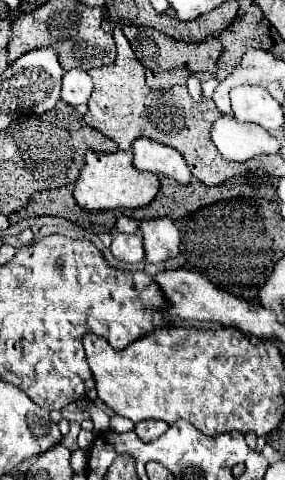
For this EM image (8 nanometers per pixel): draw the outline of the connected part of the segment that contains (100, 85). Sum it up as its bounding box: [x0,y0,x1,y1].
[84,19,256,185]

